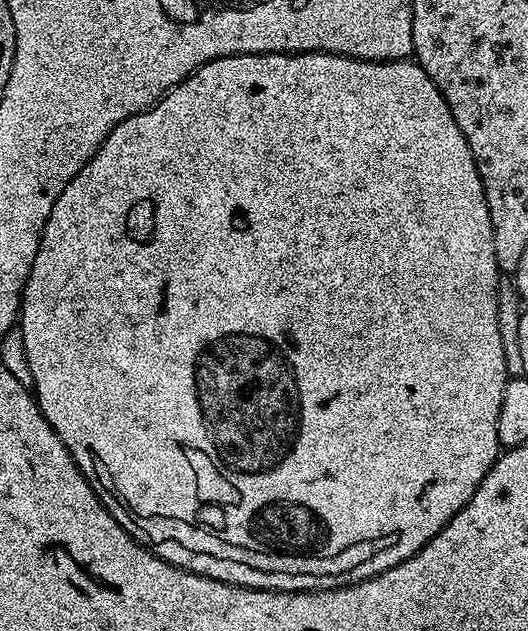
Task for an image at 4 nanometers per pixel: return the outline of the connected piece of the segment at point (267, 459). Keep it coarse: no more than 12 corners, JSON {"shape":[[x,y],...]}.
{"shape":[[226,55],[61,189],[17,330],[125,533],[258,591],[501,454],[421,65]]}

